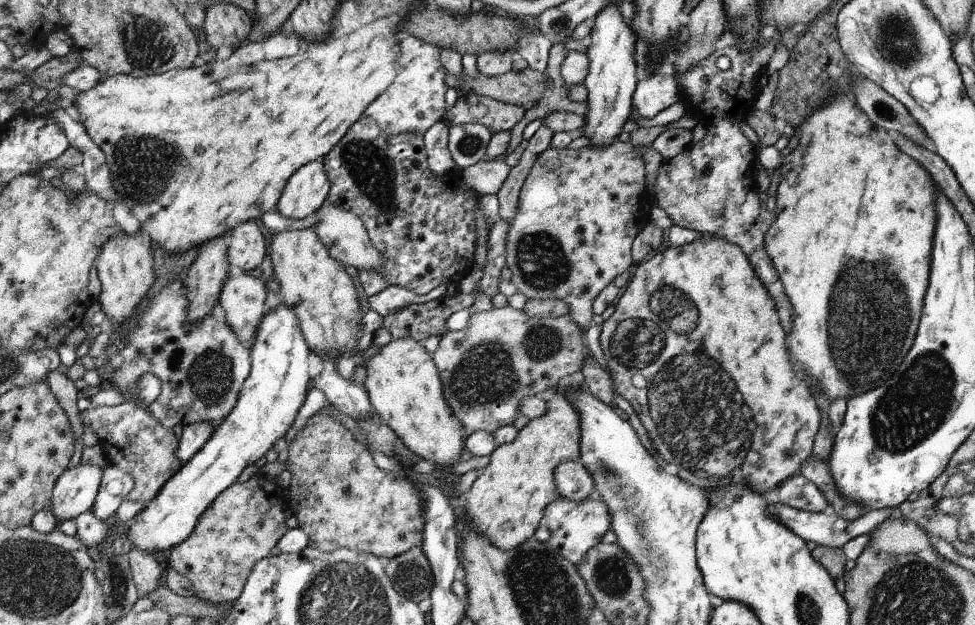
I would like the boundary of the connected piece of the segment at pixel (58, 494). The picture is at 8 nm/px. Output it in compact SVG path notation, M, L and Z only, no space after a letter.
M96 464L70 466L53 488L52 513L58 524L90 511L97 500L104 468Z

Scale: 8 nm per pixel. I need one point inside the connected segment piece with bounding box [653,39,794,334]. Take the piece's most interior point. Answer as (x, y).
(710, 188)

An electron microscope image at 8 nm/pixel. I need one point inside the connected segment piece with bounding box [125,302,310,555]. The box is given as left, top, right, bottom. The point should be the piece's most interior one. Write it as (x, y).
(269, 400)

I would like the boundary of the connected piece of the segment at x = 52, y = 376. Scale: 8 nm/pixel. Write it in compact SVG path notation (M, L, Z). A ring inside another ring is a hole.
M55 369L48 372L48 376L44 378L44 382L48 384L48 388L56 396L56 400L58 400L62 410L64 410L66 416L69 418L72 430L78 436L78 441L83 441L85 428L84 422L80 420L81 410L76 406L78 391L76 391L74 381L68 378L66 374Z

